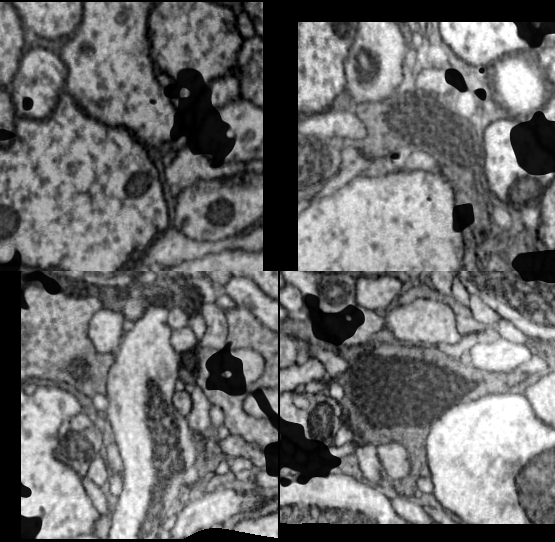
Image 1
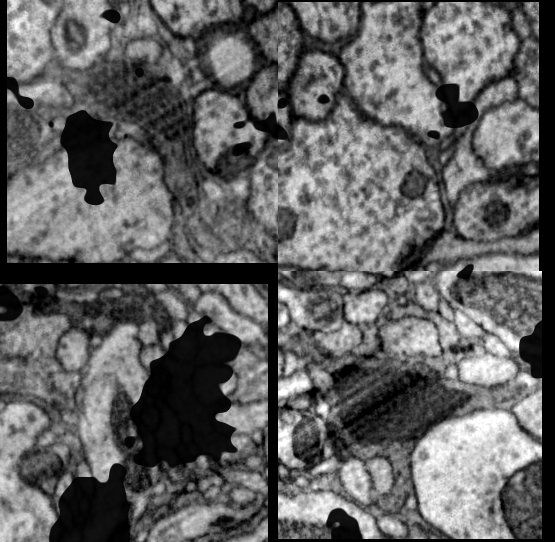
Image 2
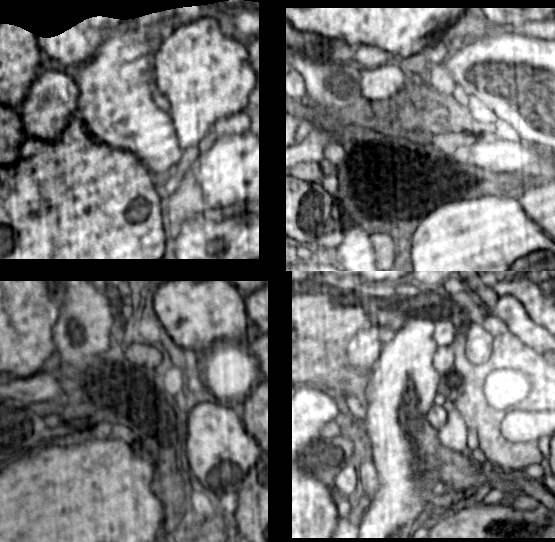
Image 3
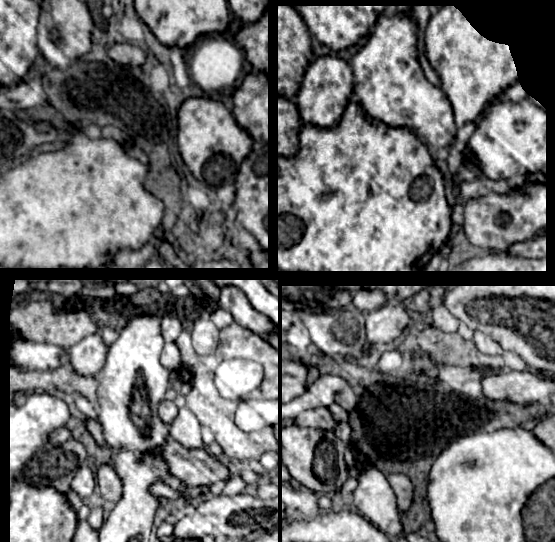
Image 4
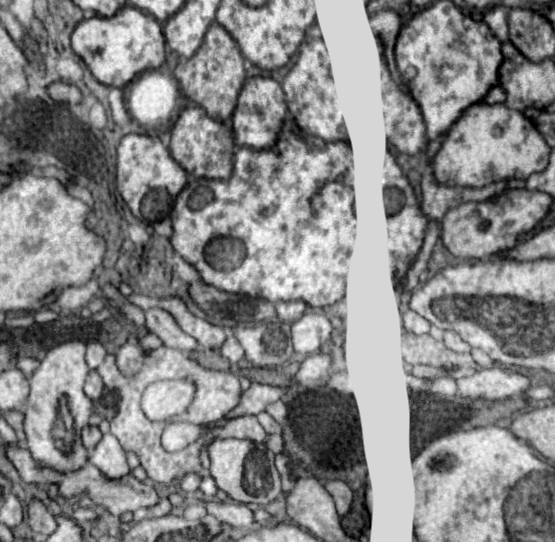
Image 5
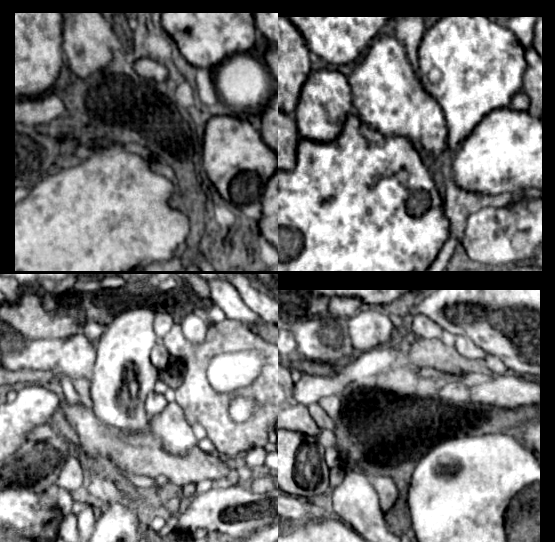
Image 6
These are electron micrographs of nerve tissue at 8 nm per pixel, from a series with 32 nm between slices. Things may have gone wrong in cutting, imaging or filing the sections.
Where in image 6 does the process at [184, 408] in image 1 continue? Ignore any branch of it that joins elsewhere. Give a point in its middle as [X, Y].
[155, 403]

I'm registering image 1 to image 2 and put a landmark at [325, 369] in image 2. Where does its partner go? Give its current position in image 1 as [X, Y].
[340, 353]

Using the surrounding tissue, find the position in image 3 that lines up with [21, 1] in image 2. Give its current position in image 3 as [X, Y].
[25, 297]

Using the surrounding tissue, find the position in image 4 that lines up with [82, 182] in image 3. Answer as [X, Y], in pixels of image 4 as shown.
[363, 164]

